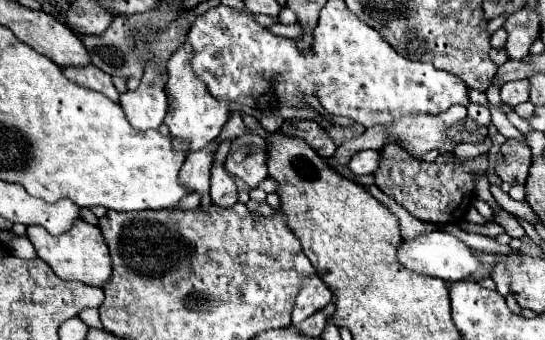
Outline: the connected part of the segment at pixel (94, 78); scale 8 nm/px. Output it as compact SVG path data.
M83 65L83 67L61 67L63 75L81 85L81 87L87 87L87 89L93 89L93 91L99 91L103 95L107 95L111 101L117 101L119 99L119 93L111 81L111 77L107 73L103 73L99 67L95 65Z

